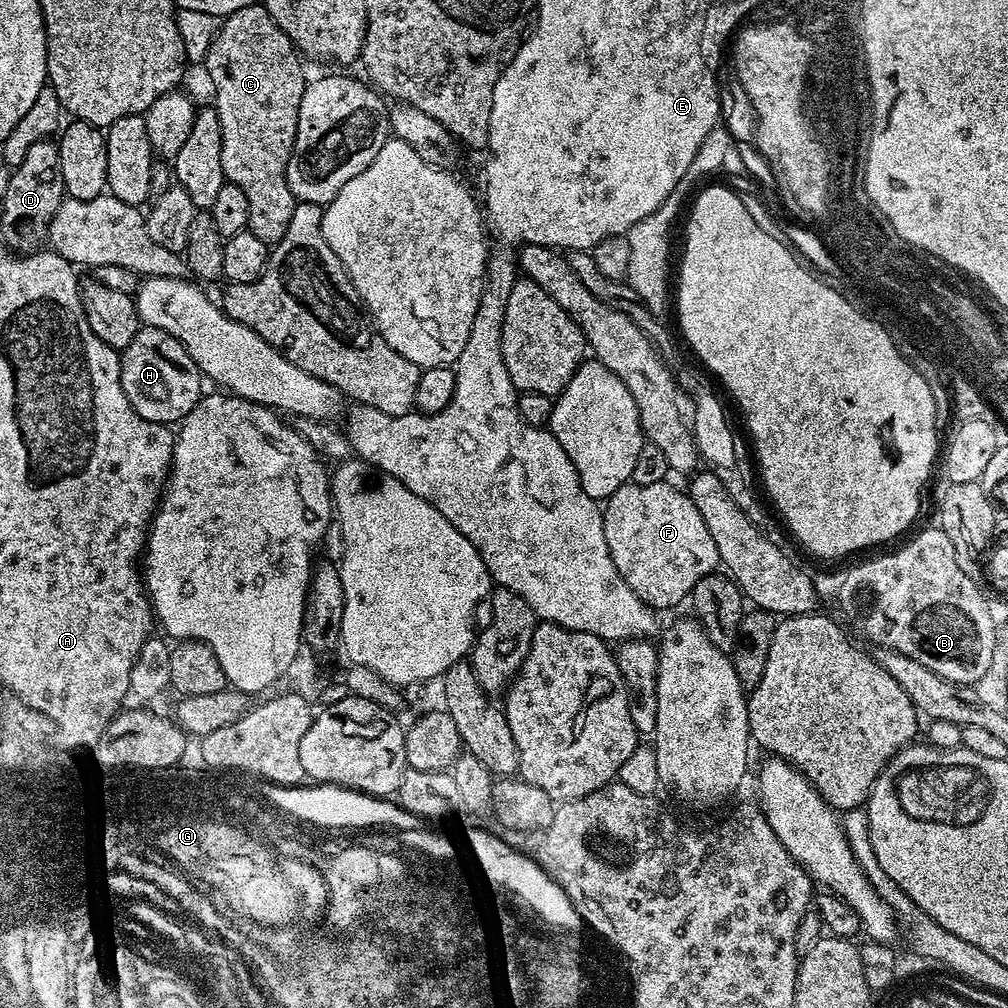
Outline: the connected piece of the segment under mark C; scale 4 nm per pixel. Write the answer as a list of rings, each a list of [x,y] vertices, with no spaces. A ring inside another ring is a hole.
[[[257,2],[254,6],[246,6],[242,10],[234,10],[234,14],[223,17],[213,44],[209,46],[208,55],[202,61],[202,68],[208,71],[208,80],[212,83],[213,90],[216,91],[214,107],[218,114],[218,122],[222,126],[222,170],[224,171],[225,181],[238,186],[242,189],[242,194],[246,194],[246,202],[250,202],[250,218],[248,219],[247,231],[252,232],[258,238],[262,238],[262,242],[266,242],[269,246],[274,246],[284,237],[286,226],[290,226],[290,214],[294,214],[298,203],[288,185],[286,170],[292,157],[292,147],[294,146],[294,138],[298,130],[298,110],[300,109],[306,83],[304,68],[300,65],[299,59],[301,60],[301,57],[292,44],[292,39],[280,29],[278,22],[274,22],[274,18],[270,18],[270,14],[264,9],[263,3]]]

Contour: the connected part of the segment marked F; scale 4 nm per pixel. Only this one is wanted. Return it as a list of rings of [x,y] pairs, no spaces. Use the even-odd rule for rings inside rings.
[[[672,482],[654,486],[624,484],[608,497],[602,511],[606,546],[610,546],[610,558],[614,558],[618,574],[653,610],[676,608],[683,600],[685,603],[696,583],[721,567],[718,546],[710,538],[698,506],[694,506],[687,491],[679,492]]]

